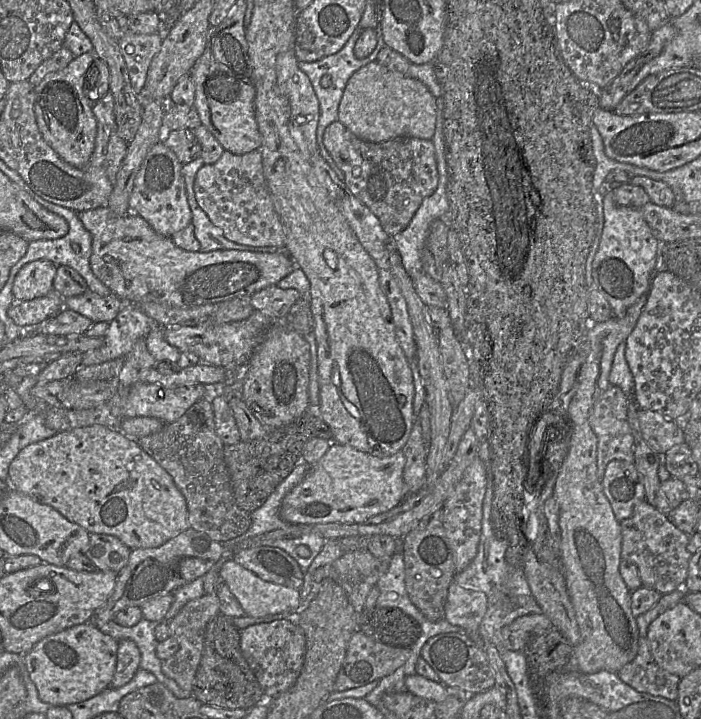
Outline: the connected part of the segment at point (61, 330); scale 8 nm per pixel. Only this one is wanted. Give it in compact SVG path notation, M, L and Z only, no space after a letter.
M63 308L55 316L25 330L25 335L27 333L53 336L84 335L92 324L93 321L89 318L67 308Z

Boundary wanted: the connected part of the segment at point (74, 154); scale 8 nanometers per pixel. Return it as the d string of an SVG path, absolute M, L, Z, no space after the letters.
M93 52L77 56L66 68L48 74L34 87L34 112L39 131L61 159L77 168L87 165L95 148L97 120L85 95L85 77L94 59Z

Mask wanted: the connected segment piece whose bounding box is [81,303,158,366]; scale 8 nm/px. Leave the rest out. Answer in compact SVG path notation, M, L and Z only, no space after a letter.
M125 303L118 315L109 323L102 337L103 344L83 354L82 366L124 359L132 351L135 342L145 337L156 322L147 316L136 303Z

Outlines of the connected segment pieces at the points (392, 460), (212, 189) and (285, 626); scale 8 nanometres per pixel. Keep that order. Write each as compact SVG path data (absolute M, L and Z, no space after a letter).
M332 442L326 453L283 498L279 515L290 524L363 523L396 507L407 495L403 451L377 457L351 446Z
M260 149L244 154L225 150L217 162L199 169L194 192L198 205L227 239L249 246L285 246L285 232L266 184Z
M290 617L249 625L240 632L240 647L267 698L273 698L296 682L306 654L306 637Z

